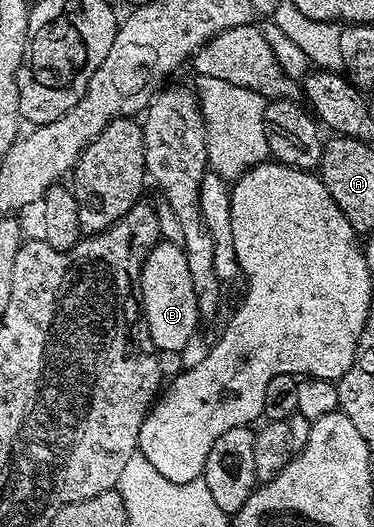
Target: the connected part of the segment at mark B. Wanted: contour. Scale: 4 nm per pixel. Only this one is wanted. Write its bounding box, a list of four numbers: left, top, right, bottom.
[139,240,201,352]

